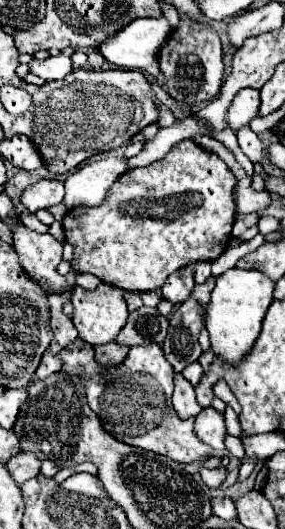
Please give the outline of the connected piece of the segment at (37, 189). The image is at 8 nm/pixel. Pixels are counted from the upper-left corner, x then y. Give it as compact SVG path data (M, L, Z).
M58 179L52 181L36 181L22 193L22 203L28 211L36 213L38 209L50 209L64 199L64 183Z

